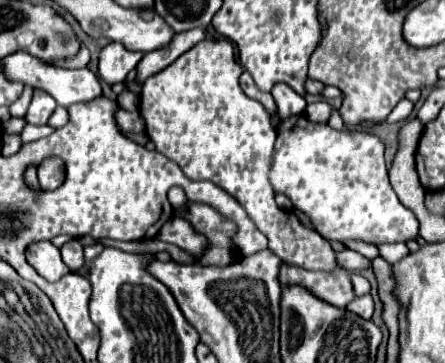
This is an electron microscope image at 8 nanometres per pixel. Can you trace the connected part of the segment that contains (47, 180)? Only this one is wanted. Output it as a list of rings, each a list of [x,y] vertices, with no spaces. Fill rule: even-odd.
[[[46,159],[40,163],[38,181],[44,189],[56,189],[64,181],[64,163],[60,159]]]

